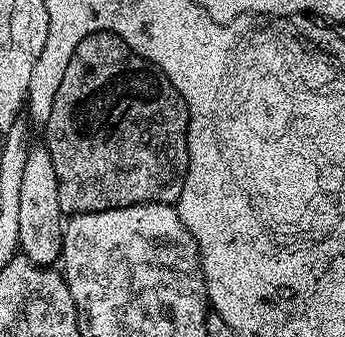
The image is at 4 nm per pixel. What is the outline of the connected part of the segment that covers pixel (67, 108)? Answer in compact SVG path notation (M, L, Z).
M107 31L90 33L78 42L70 59L66 63L66 71L62 75L62 83L58 83L58 91L54 95L54 107L50 111L50 119L43 122L44 137L42 144L50 151L50 159L54 159L54 175L58 175L58 203L64 215L77 213L101 213L107 209L121 209L131 205L149 203L175 203L182 195L182 187L188 170L188 108L182 95L166 79L160 69L155 68L146 57L140 57L121 37Z

